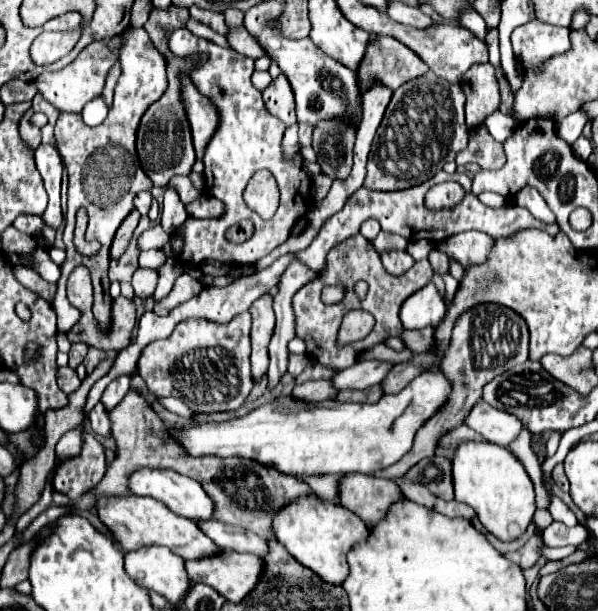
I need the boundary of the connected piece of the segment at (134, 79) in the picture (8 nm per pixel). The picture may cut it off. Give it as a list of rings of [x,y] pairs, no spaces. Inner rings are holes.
[[[126,29],[122,33],[122,75],[116,85],[114,103],[110,107],[110,113],[104,123],[98,127],[88,127],[80,115],[74,113],[60,113],[56,123],[56,147],[64,159],[66,171],[68,171],[68,211],[66,211],[66,227],[64,227],[64,245],[66,245],[66,261],[62,263],[62,277],[58,281],[58,291],[54,299],[54,311],[58,315],[58,329],[62,333],[70,331],[70,327],[78,321],[78,309],[68,305],[66,299],[66,281],[74,267],[86,265],[92,275],[94,285],[94,317],[98,323],[98,329],[106,335],[110,331],[110,307],[112,297],[108,293],[110,281],[108,281],[108,249],[112,243],[112,237],[118,229],[118,225],[124,221],[124,217],[134,209],[134,197],[138,191],[150,191],[152,183],[146,179],[146,173],[138,165],[136,157],[136,129],[140,123],[140,117],[144,111],[166,91],[168,79],[166,79],[166,63],[164,57],[158,53],[158,49],[150,43],[150,37],[144,29]],[[80,207],[88,209],[88,235],[94,235],[102,243],[100,251],[96,255],[82,255],[76,251],[72,243],[74,235],[74,215]]]

